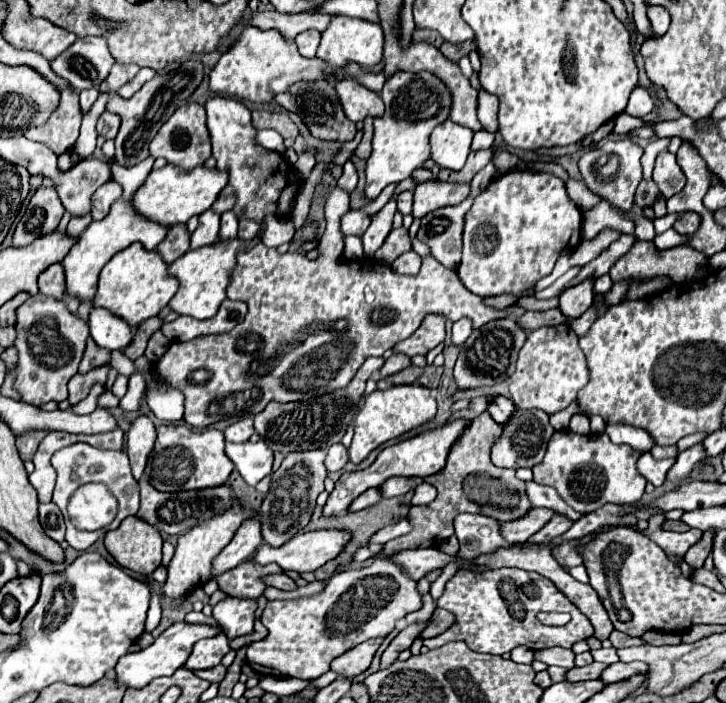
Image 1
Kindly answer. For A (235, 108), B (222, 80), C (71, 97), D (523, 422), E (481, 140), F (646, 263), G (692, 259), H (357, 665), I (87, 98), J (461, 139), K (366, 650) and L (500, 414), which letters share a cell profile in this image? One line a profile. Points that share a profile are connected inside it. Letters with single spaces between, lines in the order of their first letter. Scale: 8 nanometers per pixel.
A
B
C
D
E
F G
H K
I
J
L

